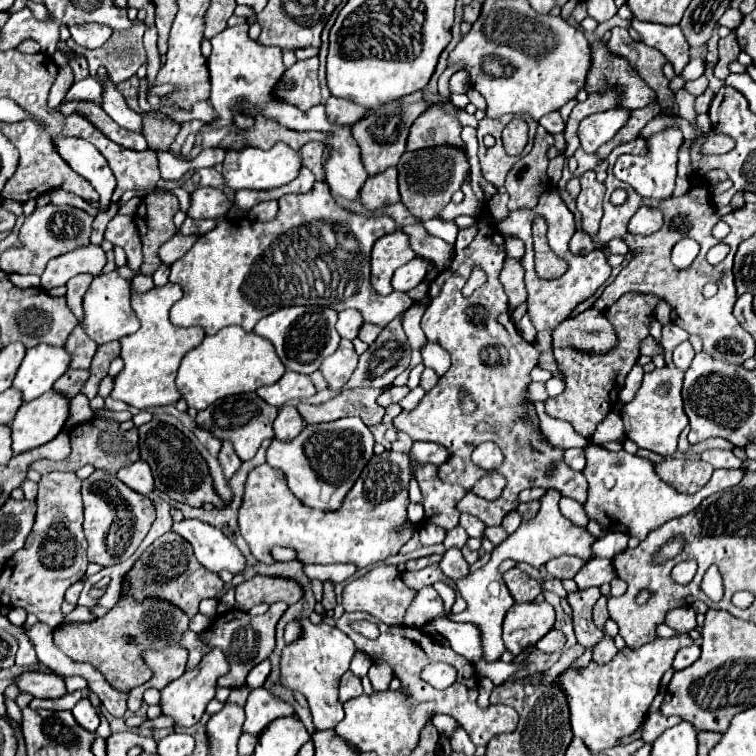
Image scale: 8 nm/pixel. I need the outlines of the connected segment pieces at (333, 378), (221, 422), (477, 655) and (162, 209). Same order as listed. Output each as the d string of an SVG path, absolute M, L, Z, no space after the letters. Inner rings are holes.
M342 340L338 350L322 362L320 372L328 380L330 390L342 390L342 386L352 376L356 364L358 364L358 354L356 354L352 342L350 340Z
M248 392L248 394L234 394L228 398L222 398L210 404L206 410L200 410L196 414L196 424L208 432L214 432L214 436L218 436L220 440L230 440L240 460L250 460L258 452L262 440L274 438L272 420L276 418L276 414L278 414L278 408L266 404L256 392Z
M438 618L428 622L422 630L428 634L440 634L448 640L450 648L464 656L470 662L478 662L482 658L482 646L480 646L480 630L474 624L458 624L450 622L446 618Z
M150 194L138 206L134 220L142 236L142 274L154 274L162 264L158 248L176 234L172 218L178 210L178 198L172 194Z

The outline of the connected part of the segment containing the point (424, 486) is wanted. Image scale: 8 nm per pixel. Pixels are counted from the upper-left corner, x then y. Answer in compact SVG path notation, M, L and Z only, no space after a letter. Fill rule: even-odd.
M414 462L414 478L424 496L426 520L436 526L442 526L444 530L456 528L460 516L456 504L458 500L462 500L462 496L466 496L466 490L458 484L442 482L438 476L438 466L434 464Z

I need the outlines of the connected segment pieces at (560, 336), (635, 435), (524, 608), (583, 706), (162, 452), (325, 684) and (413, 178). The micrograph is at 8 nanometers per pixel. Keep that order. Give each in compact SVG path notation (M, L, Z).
M598 308L568 318L552 334L552 348L574 348L586 354L606 354L618 344L614 326Z
M672 322L662 328L662 348L666 350L666 366L656 368L650 374L644 374L642 386L638 388L632 402L622 406L620 416L624 420L624 432L626 438L638 444L638 448L652 450L662 456L672 456L678 446L678 436L688 424L688 418L684 414L683 399L680 396L684 380L684 372L678 370L672 362L672 350L684 340L684 330L674 326Z
M548 602L514 604L504 618L504 644L518 656L524 648L534 646L554 626L554 608Z
M682 606L668 612L666 624L678 633L674 638L656 638L654 642L630 650L622 648L614 660L606 666L596 666L590 662L580 672L566 672L560 676L558 684L562 684L562 690L568 696L570 704L570 724L574 736L578 736L588 750L599 753L608 748L616 746L624 736L634 734L644 718L646 712L658 694L660 680L664 672L672 666L674 654L678 648L684 648L692 644L692 638L688 633L697 626L696 613L691 606Z
M152 418L148 424L142 424L138 430L140 430L140 458L150 464L158 490L168 492L168 496L174 498L176 502L182 502L194 508L200 508L206 502L212 502L216 508L226 506L224 500L214 490L214 482L206 460L178 428L158 418Z
M300 620L304 634L298 642L288 644L282 652L282 684L294 688L308 698L308 706L314 718L316 730L334 730L344 716L342 702L338 700L338 684L344 672L348 672L350 660L356 652L354 642L340 632L338 628L328 626L326 622L312 624L310 620Z
M438 146L416 152L404 152L404 156L398 162L398 184L400 184L402 204L410 210L414 218L426 222L434 218L450 202L452 194L460 190L468 172L470 172L468 158L458 148Z

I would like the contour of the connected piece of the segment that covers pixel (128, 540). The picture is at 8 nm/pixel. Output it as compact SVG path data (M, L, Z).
M94 470L86 480L82 480L82 498L88 562L112 566L122 560L128 560L138 550L156 518L154 502L148 496L142 496L122 484L116 474L102 470Z

